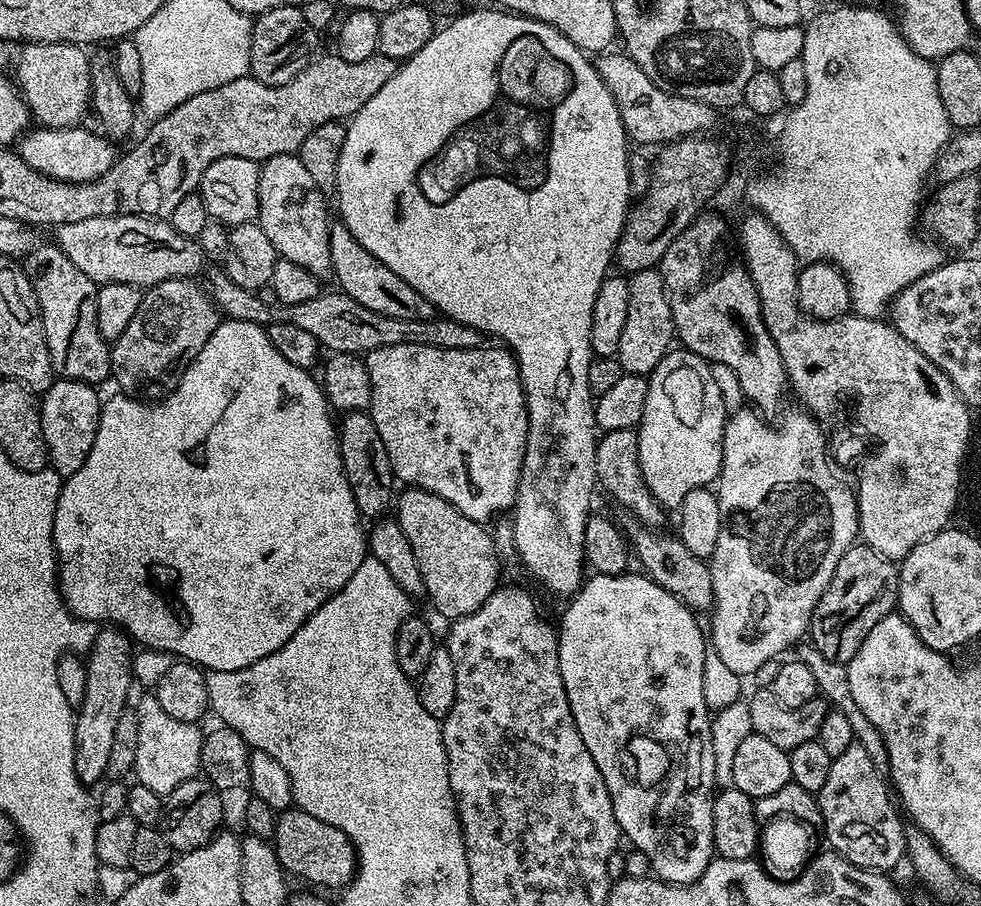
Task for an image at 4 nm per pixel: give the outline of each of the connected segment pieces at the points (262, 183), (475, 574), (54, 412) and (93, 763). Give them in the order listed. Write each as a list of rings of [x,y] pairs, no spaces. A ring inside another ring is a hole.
[[[278,154],[260,164],[258,182],[260,229],[274,242],[274,250],[281,260],[295,262],[302,270],[310,270],[317,278],[327,277],[332,270],[330,230],[326,193],[302,166],[299,155]]]
[[[408,486],[403,491],[404,493],[401,496],[399,493],[394,500],[394,518],[402,526],[402,531],[406,533],[406,538],[410,538],[410,546],[414,546],[414,558],[418,558],[418,570],[422,570],[422,582],[424,583],[427,599],[432,599],[433,606],[445,616],[445,621],[448,622],[462,618],[466,614],[474,614],[482,606],[482,602],[486,602],[486,598],[490,598],[490,594],[494,594],[496,589],[501,587],[502,584],[502,580],[500,580],[500,560],[502,560],[502,556],[496,550],[496,541],[493,540],[491,531],[481,521],[466,518],[466,514],[462,514],[462,510],[458,510],[453,504],[446,502],[446,498],[442,498],[430,490]]]
[[[56,378],[39,401],[42,434],[48,447],[48,463],[51,471],[58,473],[61,478],[82,470],[82,462],[86,462],[94,446],[94,434],[98,430],[102,407],[102,396],[96,392],[99,391],[86,382]]]
[[[104,626],[97,631],[96,640],[87,653],[86,698],[82,698],[74,716],[74,764],[80,782],[85,786],[93,786],[92,784],[96,783],[99,785],[108,771],[110,749],[114,746],[118,718],[122,718],[122,714],[129,707],[128,695],[132,692],[132,680],[134,684],[132,648],[134,649],[134,644],[127,632],[116,626]]]

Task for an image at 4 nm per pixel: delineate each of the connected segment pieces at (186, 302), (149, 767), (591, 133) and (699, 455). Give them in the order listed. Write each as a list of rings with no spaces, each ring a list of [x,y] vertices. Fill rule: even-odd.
[[[174,278],[166,282],[158,282],[141,295],[138,310],[134,310],[134,318],[130,318],[130,326],[122,330],[117,340],[111,341],[112,354],[111,379],[125,396],[135,396],[145,402],[155,402],[169,396],[180,385],[182,374],[192,364],[194,358],[210,342],[210,334],[214,334],[216,327],[222,322],[222,313],[216,307],[215,299],[210,295],[207,287],[203,288],[192,278]]]
[[[155,695],[148,697],[138,707],[140,726],[138,728],[138,754],[134,769],[135,779],[142,786],[150,786],[162,798],[166,798],[182,782],[197,779],[201,775],[200,759],[202,758],[202,742],[205,733],[200,732],[199,723],[178,722],[178,718],[170,718],[158,706]]]
[[[493,8],[461,11],[452,18],[457,20],[433,32],[430,42],[426,42],[418,54],[403,61],[397,67],[394,78],[390,78],[390,82],[386,82],[386,86],[382,86],[382,90],[378,90],[378,94],[374,94],[374,98],[370,98],[370,102],[366,102],[366,106],[362,106],[362,110],[358,110],[347,121],[348,133],[338,158],[334,199],[340,203],[339,219],[350,230],[350,234],[354,234],[357,242],[370,250],[374,258],[390,266],[398,278],[414,286],[414,290],[418,290],[418,294],[422,294],[422,298],[426,298],[437,313],[489,337],[497,336],[500,339],[497,341],[507,345],[515,356],[528,407],[528,437],[520,485],[516,491],[516,516],[512,520],[514,552],[520,555],[529,574],[542,587],[549,588],[556,596],[572,598],[586,579],[586,522],[593,511],[592,491],[598,488],[596,406],[588,385],[588,371],[594,355],[590,346],[590,326],[594,318],[594,298],[598,298],[602,282],[610,275],[611,268],[608,267],[613,267],[616,243],[620,241],[624,219],[629,214],[630,201],[634,196],[628,173],[630,141],[610,90],[606,90],[602,78],[596,73],[595,63],[585,52],[574,46],[566,34],[546,22]]]
[[[676,351],[666,353],[646,377],[646,410],[636,433],[642,478],[665,510],[679,509],[690,490],[707,488],[719,477],[722,438],[730,415],[714,382],[712,365],[693,352]]]

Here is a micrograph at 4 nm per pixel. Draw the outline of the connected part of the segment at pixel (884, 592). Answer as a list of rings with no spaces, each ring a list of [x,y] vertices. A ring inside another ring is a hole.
[[[866,543],[853,544],[846,550],[846,554],[842,554],[842,559],[834,570],[834,578],[830,578],[822,598],[818,598],[818,606],[814,610],[810,625],[810,643],[822,650],[822,654],[826,654],[830,662],[848,665],[850,658],[858,654],[862,642],[866,642],[866,634],[870,634],[870,630],[874,630],[874,626],[878,626],[878,622],[882,622],[882,618],[889,616],[897,607],[899,585],[900,574],[893,561],[887,560]]]

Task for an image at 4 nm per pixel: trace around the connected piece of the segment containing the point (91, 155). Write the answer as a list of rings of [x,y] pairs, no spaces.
[[[36,126],[19,141],[18,151],[30,167],[43,172],[45,176],[81,184],[98,178],[106,174],[106,170],[110,170],[118,155],[117,149],[112,149],[111,143],[113,144],[113,141],[107,135],[84,130],[79,126],[71,128]]]

